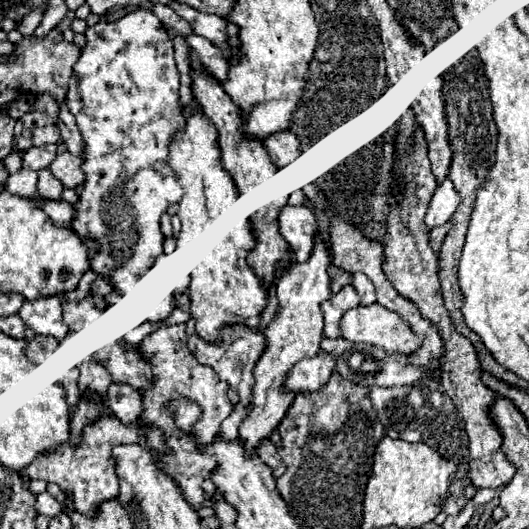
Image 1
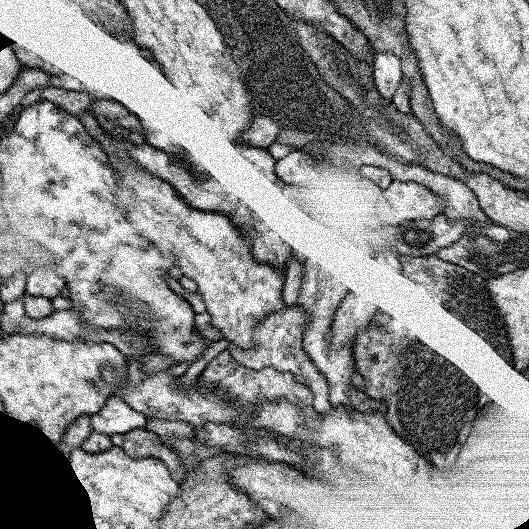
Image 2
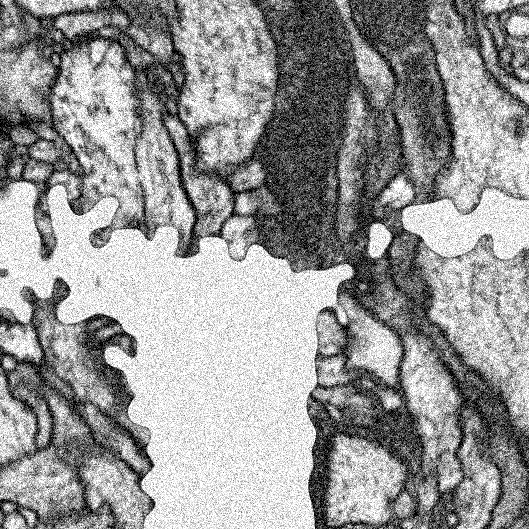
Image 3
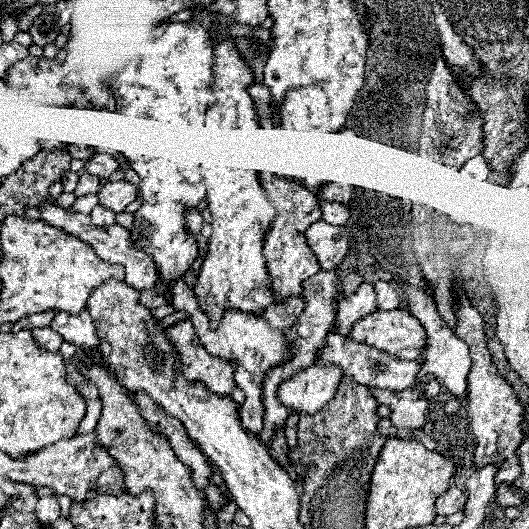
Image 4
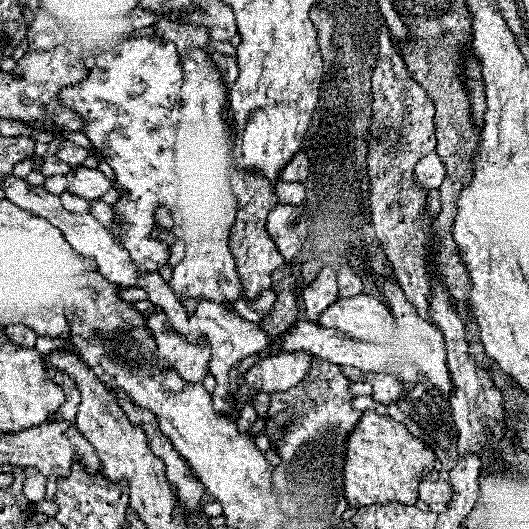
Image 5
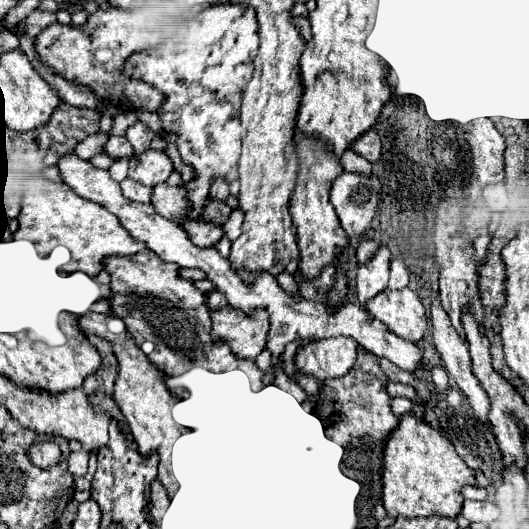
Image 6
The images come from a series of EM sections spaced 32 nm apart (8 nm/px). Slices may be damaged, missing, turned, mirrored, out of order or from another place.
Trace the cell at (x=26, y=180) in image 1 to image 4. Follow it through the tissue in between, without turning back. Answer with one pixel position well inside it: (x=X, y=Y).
(x=86, y=203)

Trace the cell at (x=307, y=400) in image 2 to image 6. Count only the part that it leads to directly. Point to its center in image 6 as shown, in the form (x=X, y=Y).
(x=249, y=333)

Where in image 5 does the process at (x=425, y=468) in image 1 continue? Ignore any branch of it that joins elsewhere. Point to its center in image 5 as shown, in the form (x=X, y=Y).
(x=383, y=461)

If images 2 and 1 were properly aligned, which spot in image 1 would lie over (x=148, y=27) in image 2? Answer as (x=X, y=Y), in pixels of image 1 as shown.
(x=247, y=9)

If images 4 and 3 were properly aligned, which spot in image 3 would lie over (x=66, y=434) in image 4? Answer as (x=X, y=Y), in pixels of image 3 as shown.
(x=23, y=450)

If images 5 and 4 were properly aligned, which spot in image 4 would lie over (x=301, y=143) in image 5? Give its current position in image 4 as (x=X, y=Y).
(x=349, y=121)

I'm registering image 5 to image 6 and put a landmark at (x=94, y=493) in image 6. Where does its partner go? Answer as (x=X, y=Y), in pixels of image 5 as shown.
(x=56, y=514)

